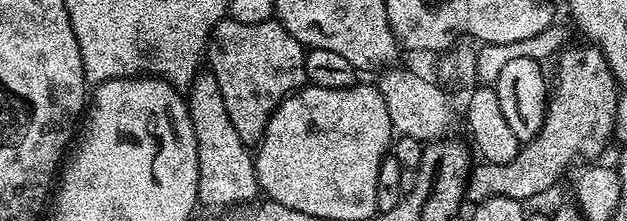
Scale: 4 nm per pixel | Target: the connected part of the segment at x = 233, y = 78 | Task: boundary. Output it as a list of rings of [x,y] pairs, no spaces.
[[[223,18],[213,27],[207,48],[207,63],[211,74],[223,89],[223,101],[231,123],[246,145],[260,144],[269,118],[280,103],[306,86],[306,48],[279,21],[268,19],[259,25],[244,24],[231,18]]]

